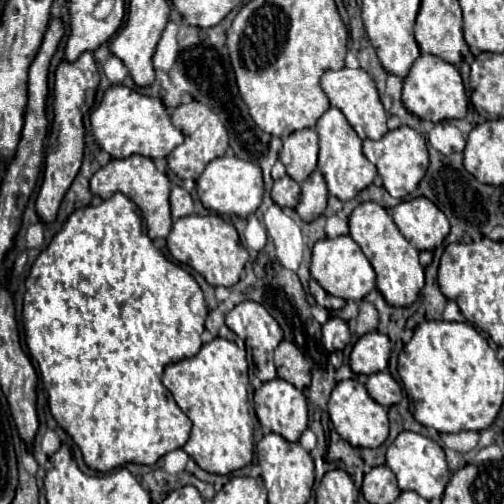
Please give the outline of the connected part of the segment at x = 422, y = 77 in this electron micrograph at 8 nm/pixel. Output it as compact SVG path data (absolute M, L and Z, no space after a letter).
M422 54L410 68L410 74L404 78L402 102L406 110L410 110L414 116L422 120L430 120L430 122L464 118L468 112L468 98L466 98L460 72L452 64L432 54Z

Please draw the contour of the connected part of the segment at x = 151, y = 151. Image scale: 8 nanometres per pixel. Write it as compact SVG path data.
M126 86L108 88L100 106L92 112L90 122L96 144L112 158L128 158L132 154L140 154L158 160L166 158L184 140L182 132L172 126L170 116L158 98L142 96Z

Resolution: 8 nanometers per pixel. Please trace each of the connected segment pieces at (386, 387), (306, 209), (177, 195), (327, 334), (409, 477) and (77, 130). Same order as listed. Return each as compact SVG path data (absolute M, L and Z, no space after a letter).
M378 372L378 374L368 376L366 390L382 406L392 406L402 400L402 388L388 372Z
M314 170L304 182L302 182L302 194L300 202L296 206L296 212L304 222L316 220L320 214L326 210L326 198L328 198L328 188L324 176Z
M174 186L170 192L170 210L172 210L172 220L178 220L182 216L192 214L192 198L190 192L186 192L180 186Z
M330 318L322 326L322 344L328 352L344 350L344 346L350 342L350 330L342 318Z
M416 432L398 434L398 438L386 450L386 466L396 474L400 490L414 490L426 500L440 498L450 480L444 450L438 444L434 444L430 438L420 436Z
M84 52L76 62L62 60L56 68L56 82L54 82L54 124L52 134L48 140L48 150L44 158L44 176L42 186L36 198L36 210L42 222L54 222L58 206L70 188L72 180L76 178L82 156L84 156L84 114L94 106L96 90L100 84L98 62L94 60L92 52Z

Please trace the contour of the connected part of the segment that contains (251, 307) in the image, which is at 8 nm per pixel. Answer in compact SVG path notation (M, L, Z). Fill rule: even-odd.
M242 302L230 310L226 325L244 340L247 350L252 352L254 374L262 382L274 380L276 368L272 356L274 348L282 342L282 328L268 310L256 302Z

